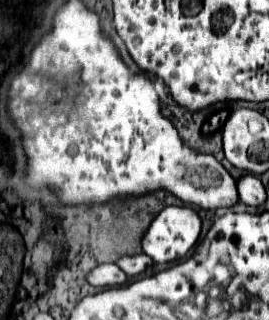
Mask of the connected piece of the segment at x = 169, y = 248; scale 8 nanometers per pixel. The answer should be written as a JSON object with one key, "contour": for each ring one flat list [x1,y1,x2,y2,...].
{"contour":[[189,205,165,207,143,237,143,253,155,263,183,259,201,235,201,217]]}

